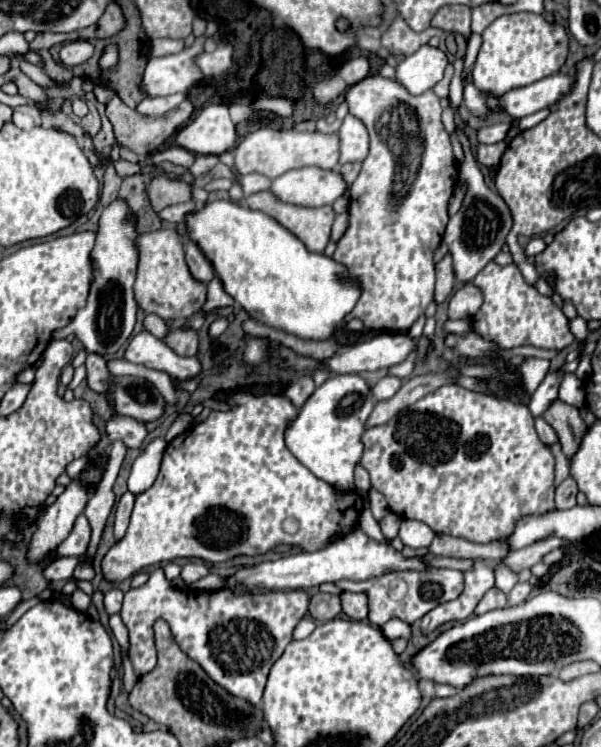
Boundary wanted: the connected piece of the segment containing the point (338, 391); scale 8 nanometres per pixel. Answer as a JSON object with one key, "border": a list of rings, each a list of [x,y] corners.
{"border":[[[347,373],[329,377],[321,387],[313,391],[313,395],[299,409],[297,417],[287,425],[285,443],[289,451],[315,477],[323,479],[341,493],[349,493],[355,489],[355,467],[361,461],[363,453],[361,435],[365,433],[365,421],[371,409],[373,409],[371,389],[359,375]]]}

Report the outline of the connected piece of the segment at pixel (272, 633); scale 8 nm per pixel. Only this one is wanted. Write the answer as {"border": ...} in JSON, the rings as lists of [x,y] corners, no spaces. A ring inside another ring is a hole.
{"border":[[[157,569],[143,587],[125,593],[121,619],[129,629],[129,659],[139,677],[151,673],[157,665],[153,623],[165,619],[183,653],[197,661],[215,683],[233,695],[259,705],[269,669],[277,657],[281,657],[289,641],[293,641],[293,629],[307,613],[307,607],[309,595],[303,589],[267,593],[247,591],[239,595],[231,589],[191,591],[171,585],[163,571]]]}

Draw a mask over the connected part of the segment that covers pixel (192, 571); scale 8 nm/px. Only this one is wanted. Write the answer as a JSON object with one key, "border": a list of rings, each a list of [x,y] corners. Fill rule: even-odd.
{"border":[[[187,563],[187,565],[183,565],[183,571],[181,571],[181,579],[187,587],[197,583],[205,575],[209,575],[209,567],[205,567],[203,563]]]}

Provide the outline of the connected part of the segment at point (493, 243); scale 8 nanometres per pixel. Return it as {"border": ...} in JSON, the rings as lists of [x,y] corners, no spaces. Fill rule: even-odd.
{"border":[[[457,127],[457,139],[459,139],[463,153],[465,153],[465,157],[459,165],[459,179],[463,179],[467,183],[467,193],[465,193],[461,209],[449,219],[443,241],[447,243],[449,253],[453,255],[453,271],[455,271],[457,281],[469,283],[501,251],[501,247],[505,245],[505,237],[513,225],[513,219],[511,219],[509,207],[501,199],[501,195],[497,191],[491,191],[485,185],[483,175],[477,167],[477,159],[471,151],[469,137],[461,127]]]}

